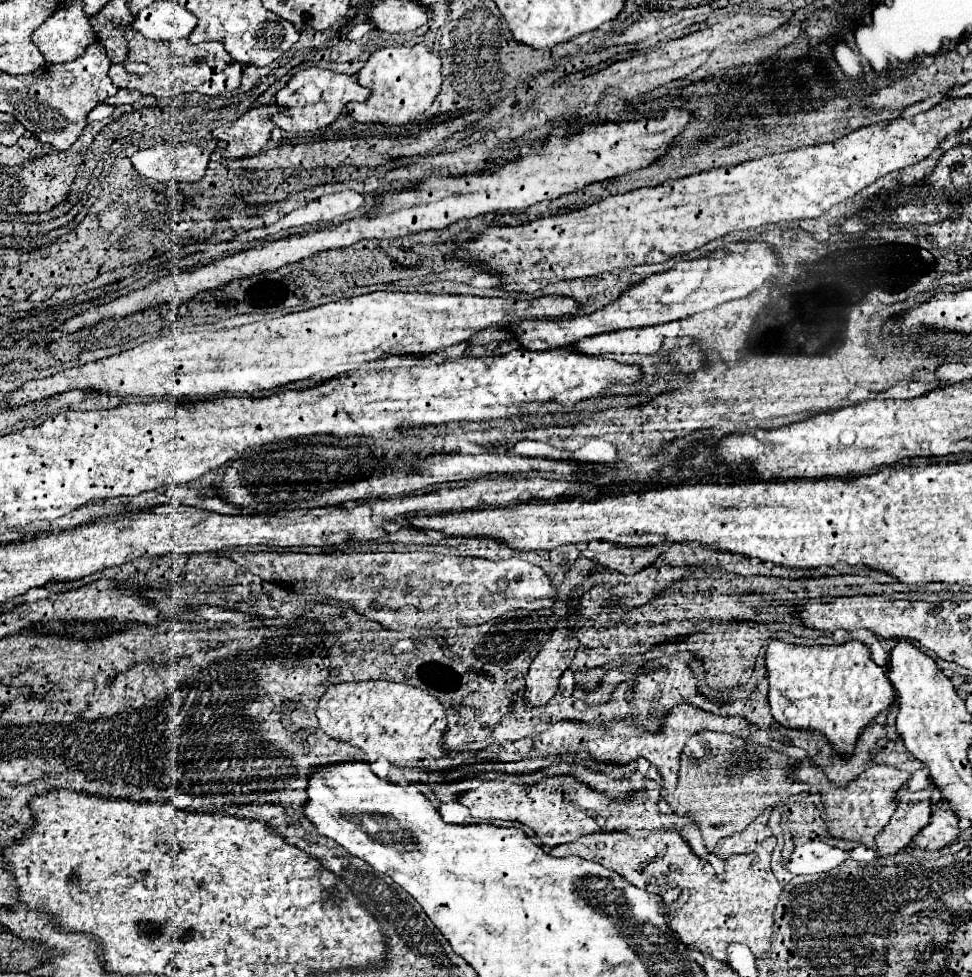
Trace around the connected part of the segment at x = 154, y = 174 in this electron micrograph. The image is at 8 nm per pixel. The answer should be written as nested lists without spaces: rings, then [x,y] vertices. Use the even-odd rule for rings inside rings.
[[[191,140],[191,142],[161,142],[155,144],[147,150],[139,150],[135,152],[135,156],[131,158],[135,170],[147,178],[153,180],[173,180],[173,182],[197,182],[203,178],[207,164],[209,164],[209,156],[211,156],[211,144],[209,140]]]

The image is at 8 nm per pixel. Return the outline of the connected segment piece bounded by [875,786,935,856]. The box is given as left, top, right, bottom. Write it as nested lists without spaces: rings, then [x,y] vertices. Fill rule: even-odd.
[[[935,786],[919,792],[907,790],[901,796],[897,812],[891,816],[883,832],[875,838],[875,848],[879,850],[879,856],[897,854],[899,850],[907,848],[913,838],[929,824],[933,792]]]

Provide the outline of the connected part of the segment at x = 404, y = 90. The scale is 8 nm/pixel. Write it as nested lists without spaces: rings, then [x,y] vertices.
[[[423,44],[417,46],[387,46],[375,50],[365,66],[359,70],[359,84],[371,90],[367,102],[351,102],[347,106],[349,114],[359,122],[379,122],[379,124],[409,124],[419,114],[423,114],[441,90],[441,60]]]

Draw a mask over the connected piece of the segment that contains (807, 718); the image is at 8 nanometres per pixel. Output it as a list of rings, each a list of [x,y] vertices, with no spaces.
[[[773,640],[765,656],[767,680],[769,680],[769,706],[777,724],[793,730],[819,732],[831,744],[835,754],[851,758],[857,738],[867,724],[871,724],[881,712],[887,712],[895,700],[895,688],[883,668],[879,668],[871,656],[869,648],[861,642],[849,642],[841,646],[793,646],[781,640]]]

